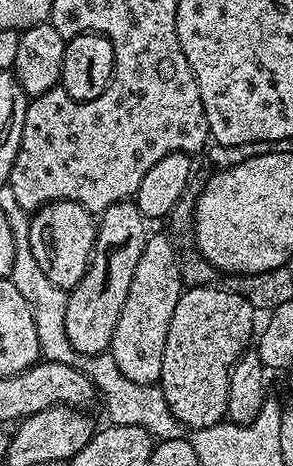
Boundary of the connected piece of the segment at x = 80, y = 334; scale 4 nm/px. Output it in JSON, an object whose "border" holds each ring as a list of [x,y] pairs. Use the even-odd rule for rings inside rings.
{"border":[[[137,202],[117,203],[101,212],[96,223],[90,264],[84,277],[80,277],[78,284],[67,294],[64,309],[64,333],[68,335],[68,341],[78,355],[101,355],[109,352],[112,333],[116,333],[116,321],[120,321],[120,309],[124,309],[124,300],[132,285],[132,273],[136,273],[136,261],[140,261],[140,253],[144,253],[148,238],[146,227],[148,220],[140,213]]]}

